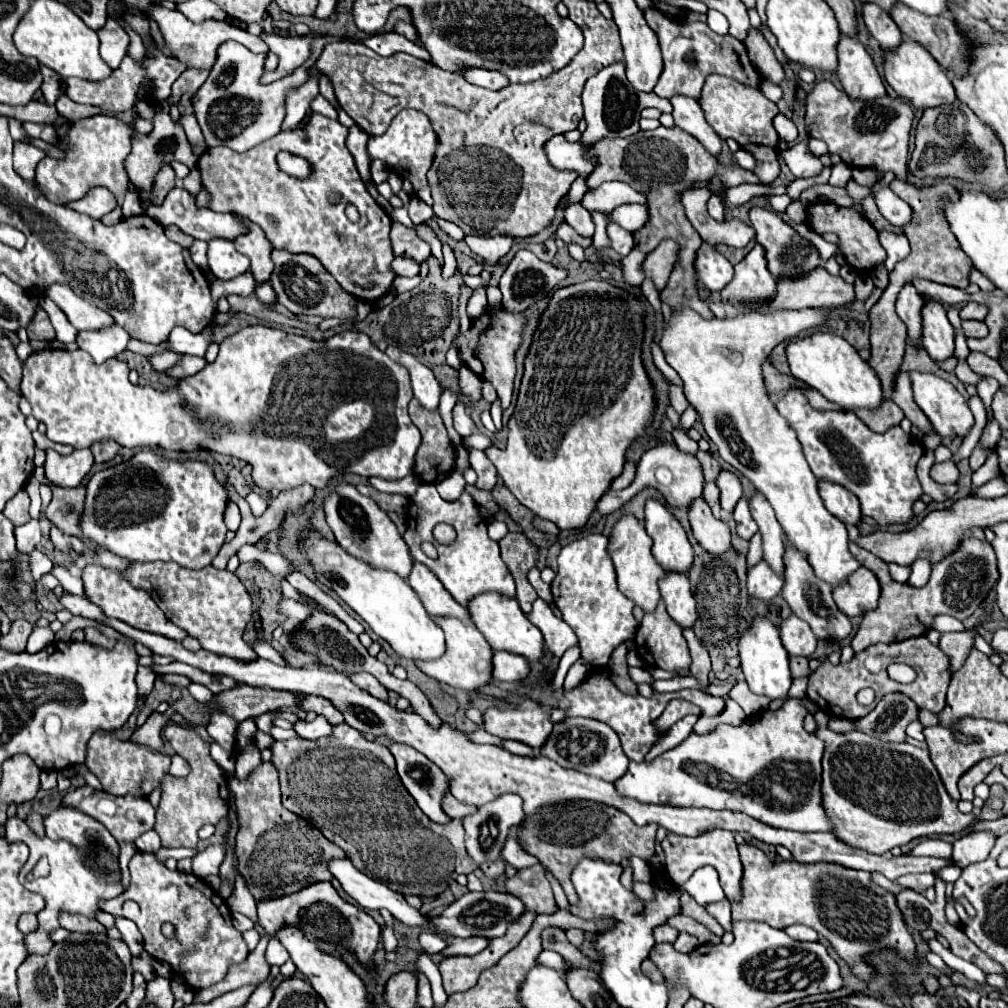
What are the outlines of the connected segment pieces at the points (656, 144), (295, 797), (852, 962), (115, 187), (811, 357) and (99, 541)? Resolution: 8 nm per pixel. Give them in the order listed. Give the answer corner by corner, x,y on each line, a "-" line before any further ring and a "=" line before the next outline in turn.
659,126
657,130
645,130
637,132
627,138
609,138
609,140
599,140
589,148
587,152
591,158
597,160
593,172
587,176
587,188
595,190
599,188
605,180
623,180
647,198
647,212
649,218
645,226
637,232
633,232
635,238
635,248
643,250
649,254
659,246
659,240
675,240
679,246
677,252
677,262
671,272
667,288
661,292
663,304
667,304
671,310
683,310
691,308
697,314
711,318
713,312
709,310
709,304
703,302
697,296
697,280
693,280
693,256
697,248
701,246
701,236
693,228
693,224
685,216
685,208
681,204
681,192
687,188
693,188
695,182
701,180
711,180
714,176
724,177
724,184
728,187
736,187
743,183
760,184
759,178
750,170
745,170
739,166
724,166
717,162
705,148
683,132
681,128
663,128
=
349,724
335,726
333,736
327,736
325,740
285,740
275,742
271,750
273,764
277,764
279,770
283,806
317,826
325,838
329,838
347,854
359,872
377,876
373,880
387,884
391,890
403,896
437,896
459,874
469,874
477,868
465,852
461,822
453,820
453,824
445,826
429,820
401,784
389,748
369,742
=
747,844
739,846
741,862
743,862
743,900
733,906
733,920
739,922
765,922
773,928
785,928
791,924
803,924
825,936
835,952
849,964
851,972
861,980
875,980
877,968
867,962
867,956
875,950
895,950
901,958
909,962
911,968
919,968
917,954
915,954
915,942
911,934
905,928
905,922
901,920
901,912
895,908
895,900
891,892
885,892
883,888
875,886
869,878
869,872
863,870
849,870
841,868
837,864
801,864
795,860
787,862
771,862
759,848
=
87,116
69,124
63,138
57,136
55,146
63,150
65,158
55,160
45,156
37,164
35,182
43,196
53,204
67,204
71,200
83,198
91,188
105,186
115,198
123,198
129,190
129,176
125,170
125,158
131,152
131,138
137,130
115,116
=
815,332
813,336
789,342
785,352
791,374
809,384
811,388
819,390
829,402
835,402
843,410
877,410
885,400
877,372
869,366
869,362
859,356
859,352
845,338
837,334
=
151,450
137,452
131,460
113,468
95,472
85,486
85,506
81,512
81,532
103,550
121,558
137,562
175,562
181,568
199,570
213,562
221,544
225,542
227,526
223,512
227,506
227,492
213,476
213,470
197,460
167,460

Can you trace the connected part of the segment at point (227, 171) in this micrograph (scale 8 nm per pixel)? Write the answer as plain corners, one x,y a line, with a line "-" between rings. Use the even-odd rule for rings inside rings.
311,114
309,122
305,122
303,126
299,126
295,130
281,130
277,136
261,142
259,146
255,146
243,154
233,152
225,146
205,150
199,158
199,172
201,172
203,186
211,192
211,206
209,206
211,210
237,212
237,214
253,220
257,226
261,226
261,230
265,232
267,240
273,244
273,248
283,248
289,252
307,252
307,254
317,256
321,260
321,264
325,264
325,268
335,276
335,280
349,294
353,294
365,302
377,302
391,290
391,284
397,278
397,274
391,268
391,262
393,262
393,250
391,250
391,238
389,238
391,218
369,196
369,192
357,172
355,160
349,154
349,150
345,148
345,138
347,138
347,128
343,124
339,124
337,120
329,120
321,114
-
281,150
287,150
287,152
307,158
313,164
313,174
305,180
283,174
275,162
275,156
-
333,194
339,196
337,204
331,202
-
347,202
353,202
357,206
357,210
361,214
359,222
347,220
347,216
345,216
-
267,214
277,218
277,226
267,222

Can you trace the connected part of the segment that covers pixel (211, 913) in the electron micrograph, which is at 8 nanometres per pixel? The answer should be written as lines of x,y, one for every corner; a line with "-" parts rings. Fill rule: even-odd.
137,852
131,858
129,872
129,888
121,896
101,904
101,908
113,916
119,914
133,920
143,934
145,950
155,960
167,962
173,974
185,980
185,986
191,990
209,988
225,978
229,966
241,964
247,958
249,948
237,928
233,928
231,910
227,908
225,900
201,878
177,870
171,872
165,868
165,864
157,862
157,858
147,852
-
165,922
177,926
179,938
169,940
161,934
161,926
-
205,926
209,926
209,930
205,930

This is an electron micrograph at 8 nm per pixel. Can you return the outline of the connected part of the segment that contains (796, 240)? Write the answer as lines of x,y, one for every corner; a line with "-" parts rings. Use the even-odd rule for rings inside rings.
753,206
749,210
749,218
751,218
751,224
757,232
755,240
767,252
765,254
767,256
767,266
769,266
773,278
777,278
777,276
799,276
801,272
807,272
809,268
817,268
821,264
817,250
807,240
803,240
789,224
785,224
779,216
773,216
773,212
763,210
761,206

